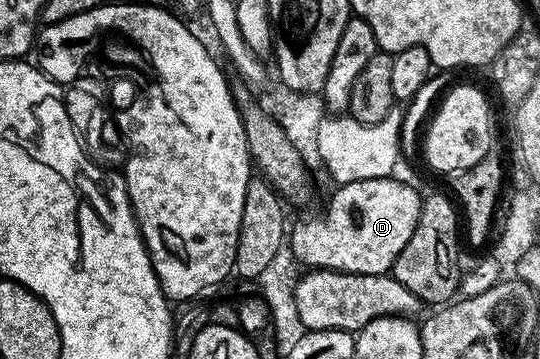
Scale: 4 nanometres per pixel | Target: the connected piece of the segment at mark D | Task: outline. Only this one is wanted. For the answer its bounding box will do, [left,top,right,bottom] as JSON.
[286,178,422,275]

